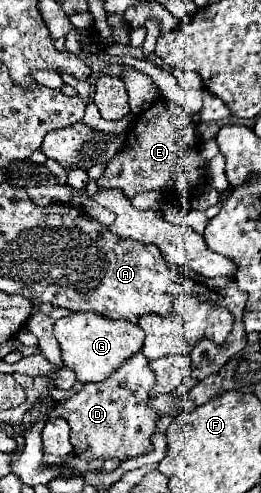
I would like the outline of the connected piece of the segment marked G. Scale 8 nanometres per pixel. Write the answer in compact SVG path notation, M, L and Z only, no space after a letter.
M70 313L54 323L54 335L62 349L62 361L64 367L72 369L76 373L76 379L82 383L100 381L106 379L114 367L118 367L122 361L132 357L142 349L142 329L134 321L110 321L96 313Z

